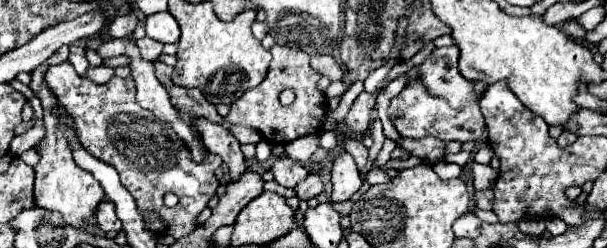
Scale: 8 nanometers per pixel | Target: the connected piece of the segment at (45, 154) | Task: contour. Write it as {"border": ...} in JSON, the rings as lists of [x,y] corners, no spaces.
{"border":[[[62,46],[58,48],[46,62],[40,70],[34,70],[32,72],[32,82],[30,82],[30,88],[36,92],[36,96],[42,100],[42,108],[44,108],[44,126],[46,126],[46,138],[36,146],[38,154],[40,154],[40,162],[34,166],[34,172],[36,172],[36,184],[34,184],[34,198],[36,198],[36,204],[50,210],[50,212],[60,212],[64,222],[74,226],[76,230],[82,230],[82,232],[88,232],[88,226],[98,226],[96,222],[96,210],[100,206],[100,202],[104,200],[104,194],[102,194],[102,188],[98,186],[98,182],[94,180],[94,176],[82,168],[78,168],[74,164],[74,158],[70,154],[70,146],[66,142],[66,136],[56,130],[56,124],[58,124],[58,118],[54,114],[50,114],[52,108],[58,108],[58,114],[66,118],[66,124],[72,124],[66,116],[66,112],[58,106],[54,94],[48,90],[48,86],[44,84],[44,72],[46,72],[46,66],[52,66],[52,64],[62,64],[68,60],[68,46]]]}

